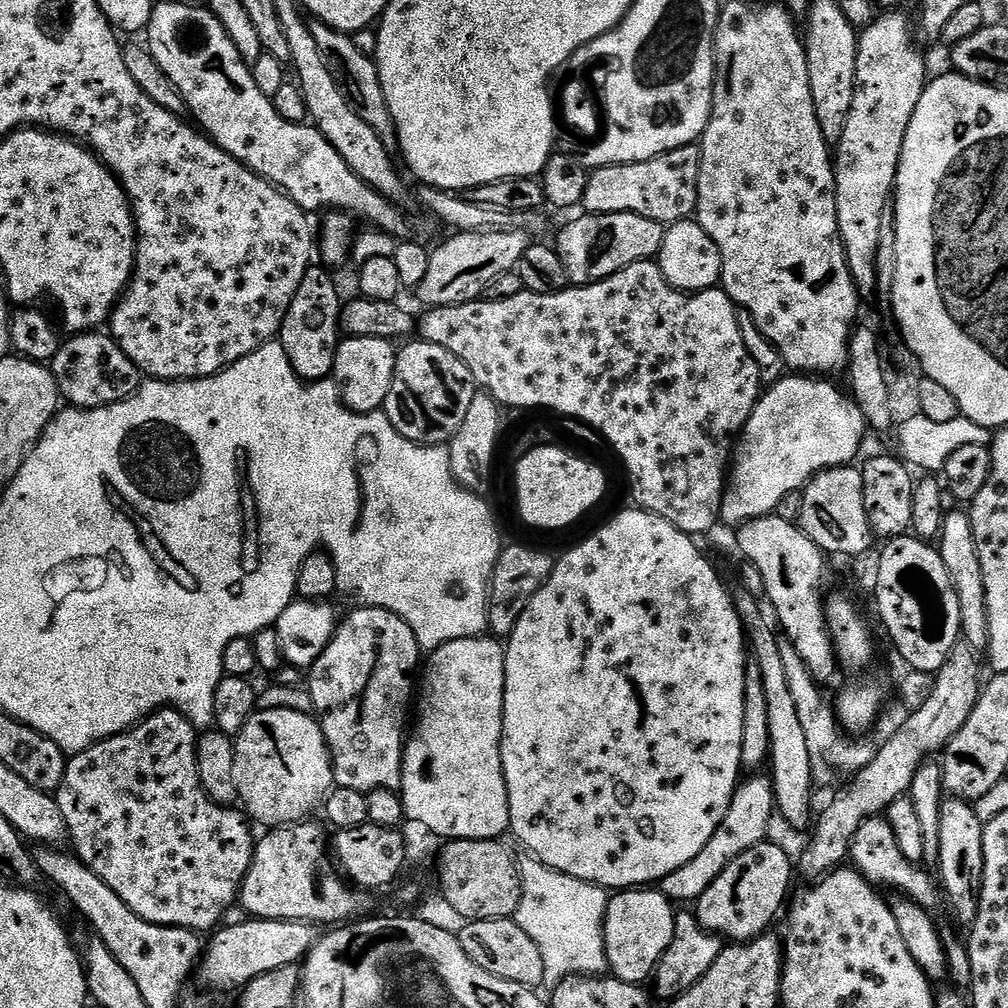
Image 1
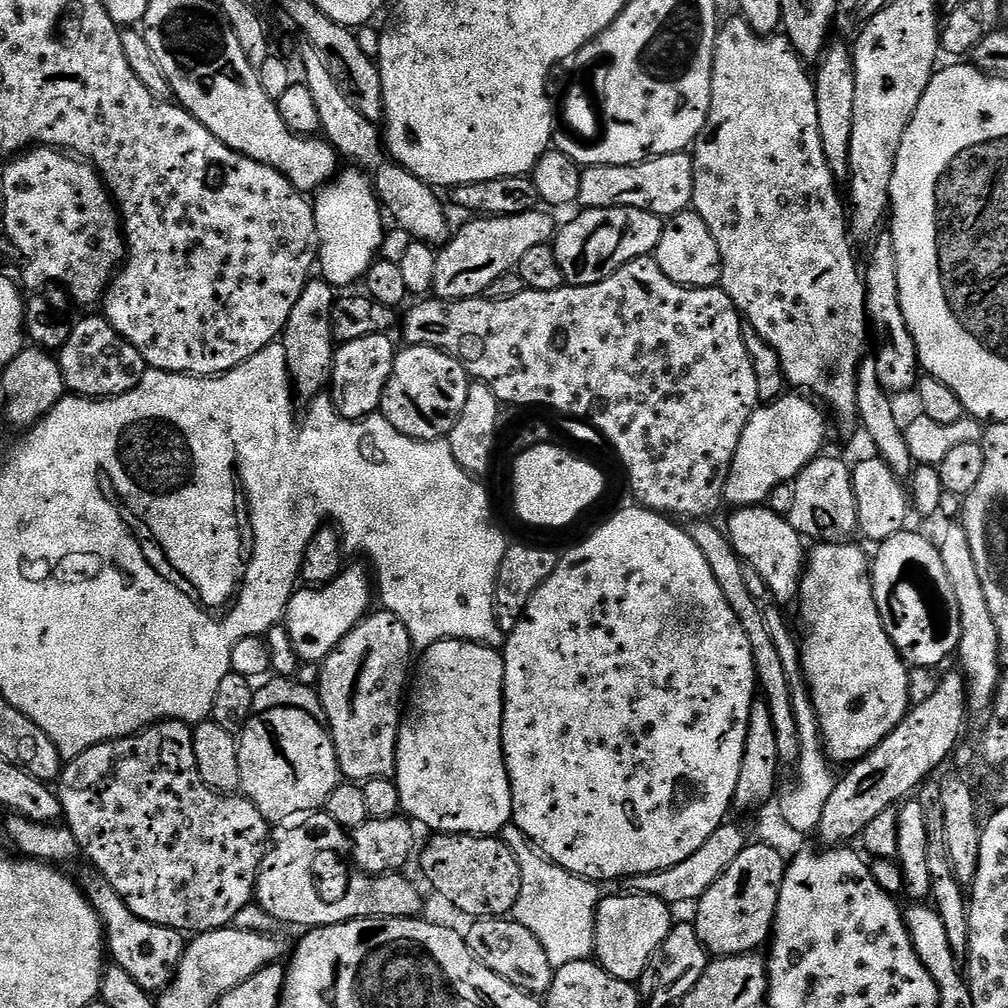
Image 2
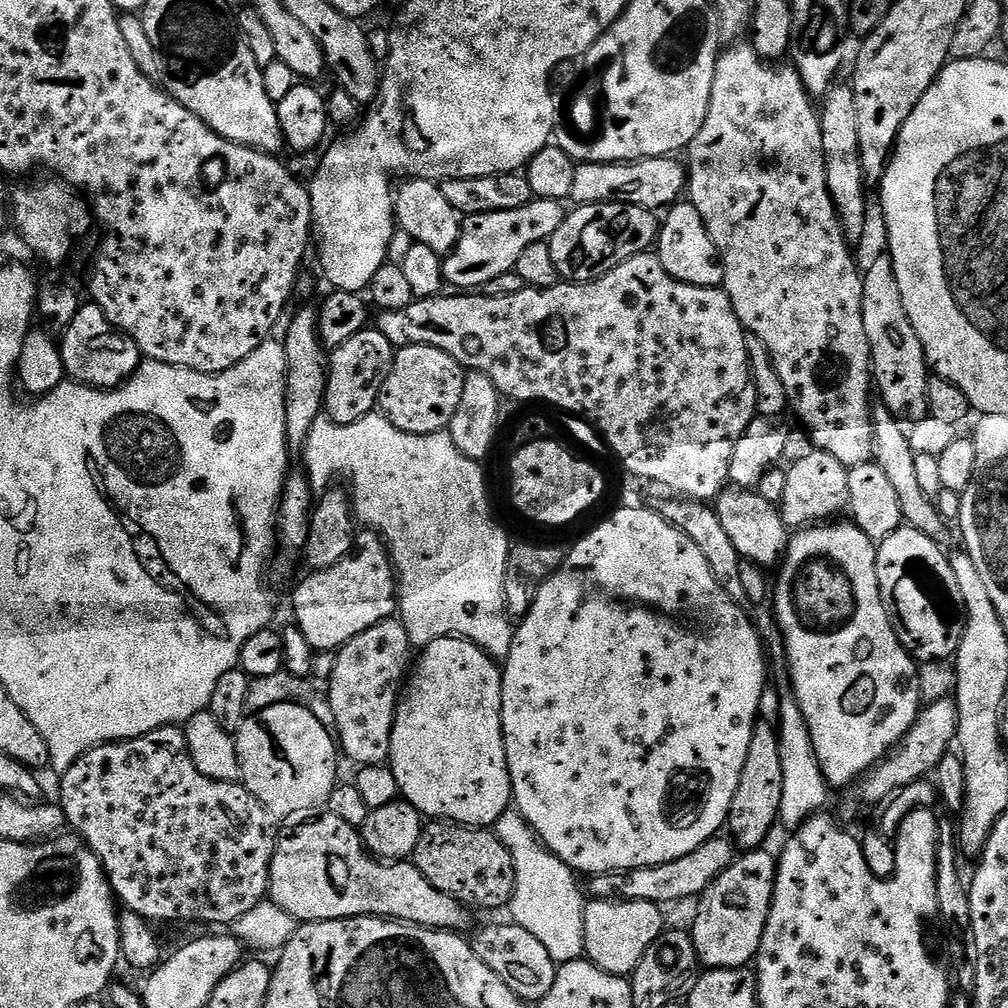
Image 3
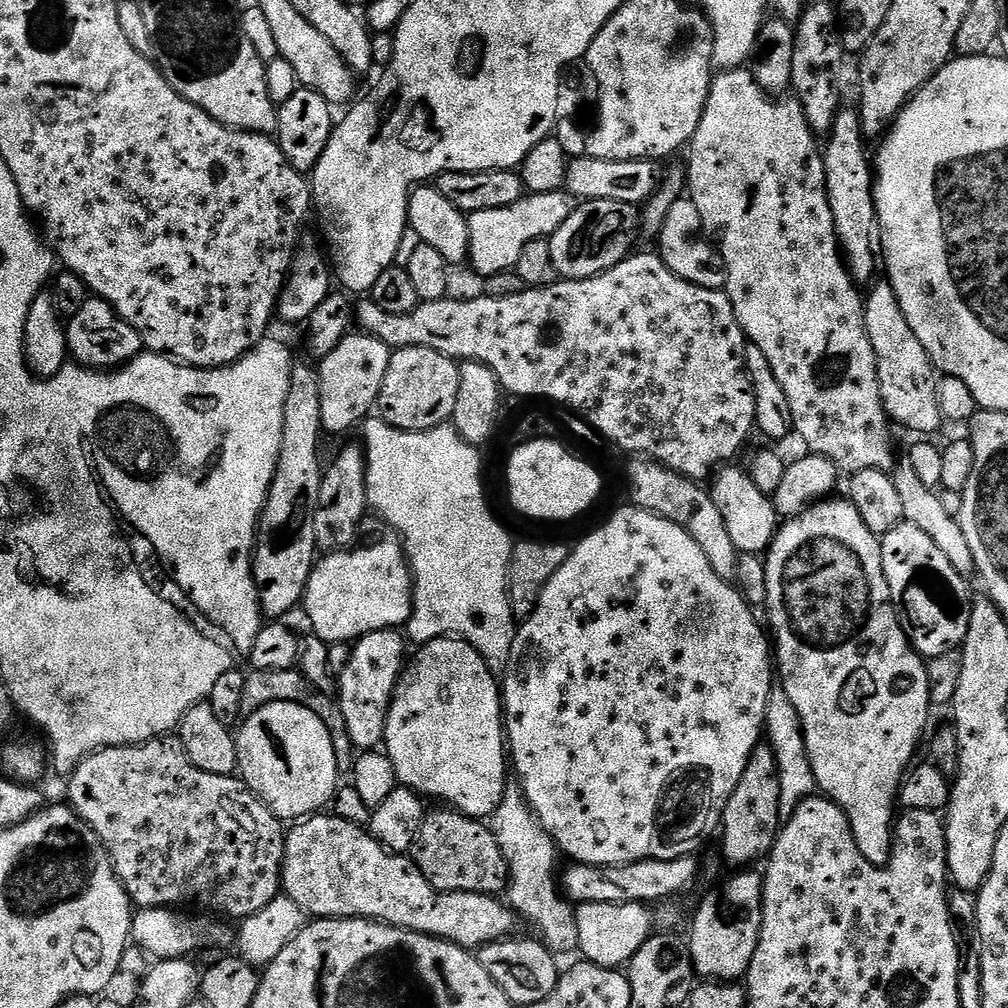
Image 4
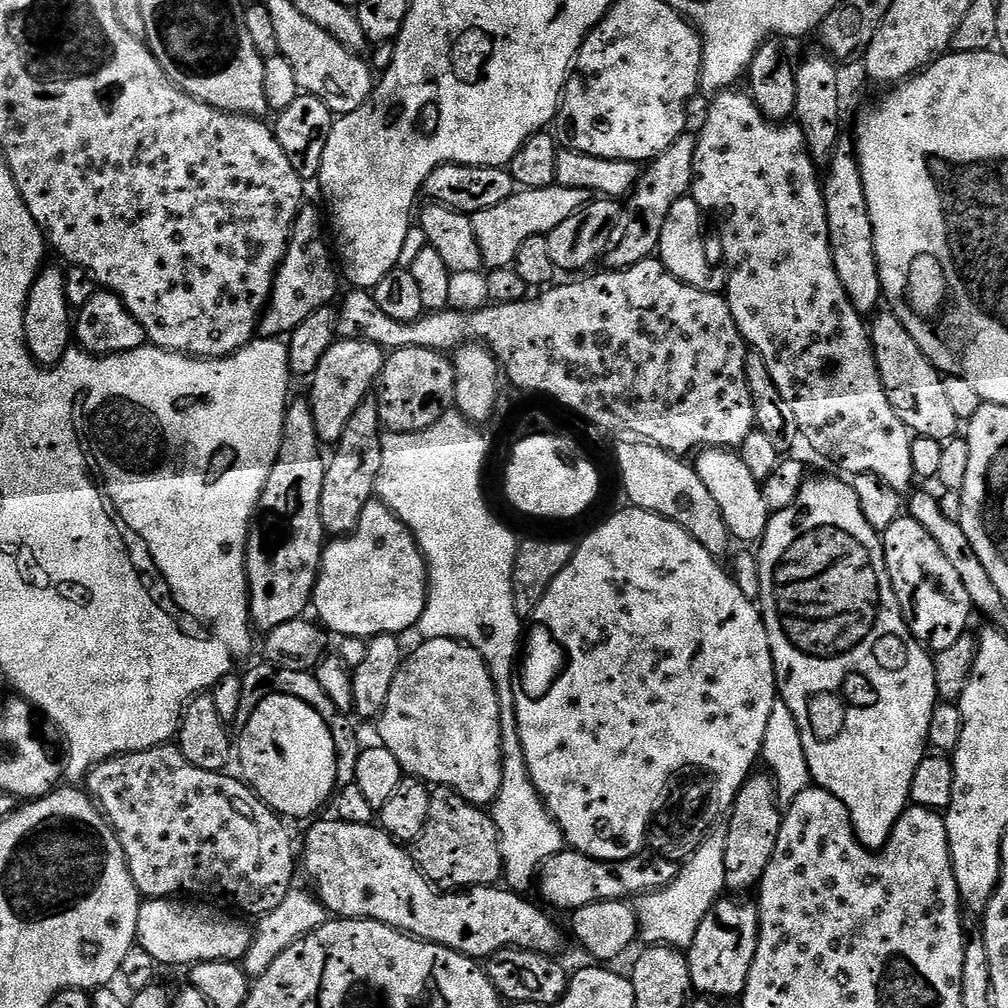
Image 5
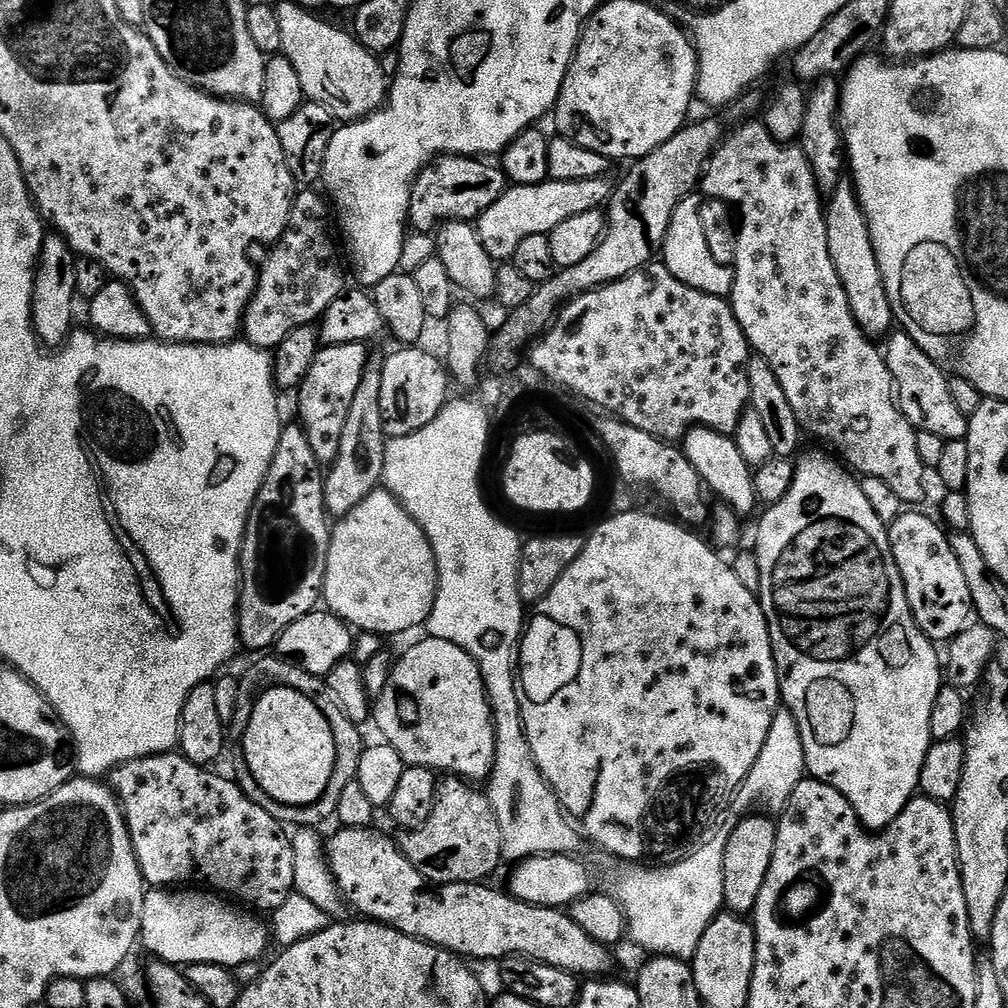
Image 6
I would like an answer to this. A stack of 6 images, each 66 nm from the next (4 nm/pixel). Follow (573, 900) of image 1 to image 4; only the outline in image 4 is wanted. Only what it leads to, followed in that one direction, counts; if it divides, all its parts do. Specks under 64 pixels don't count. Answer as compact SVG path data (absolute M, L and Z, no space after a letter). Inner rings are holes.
M505 791L498 810L490 817L490 827L508 863L507 891L512 892L511 907L541 932L539 935L542 937L542 943L553 954L573 951L578 942L576 913L573 905L565 899L558 887L556 843L548 831L538 823L536 815L528 806L528 801L519 791Z

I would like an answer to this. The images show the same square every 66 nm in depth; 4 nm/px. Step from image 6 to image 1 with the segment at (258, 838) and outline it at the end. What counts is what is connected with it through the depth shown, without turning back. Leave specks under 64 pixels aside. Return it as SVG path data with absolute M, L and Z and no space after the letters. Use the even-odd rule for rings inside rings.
M175 710L153 712L145 720L141 720L135 728L119 732L108 740L101 740L93 748L87 748L84 752L75 753L66 766L64 783L56 789L54 795L62 810L62 818L68 827L68 836L70 844L72 840L73 846L71 847L75 855L80 857L86 867L94 870L94 874L98 874L98 878L102 878L102 882L106 882L106 886L110 886L110 890L114 890L114 894L118 894L118 898L122 898L122 902L126 902L126 906L130 906L130 910L134 910L138 918L151 924L161 924L167 928L189 928L191 932L205 934L204 932L208 931L211 933L223 921L226 910L237 903L240 887L250 870L252 856L256 852L256 840L254 835L252 836L253 825L246 819L243 811L235 812L237 810L235 807L215 804L204 793L204 787L198 778L197 739L197 729L193 728L190 721L180 712Z

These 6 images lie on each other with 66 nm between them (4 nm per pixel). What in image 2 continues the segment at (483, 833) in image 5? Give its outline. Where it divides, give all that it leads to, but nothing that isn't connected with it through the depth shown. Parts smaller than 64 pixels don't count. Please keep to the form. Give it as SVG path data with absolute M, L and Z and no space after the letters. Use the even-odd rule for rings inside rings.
M436 834L418 856L428 884L468 918L504 918L515 909L522 890L522 870L503 839L494 836ZM421 855L421 856L420 856Z

